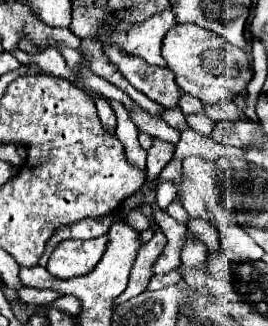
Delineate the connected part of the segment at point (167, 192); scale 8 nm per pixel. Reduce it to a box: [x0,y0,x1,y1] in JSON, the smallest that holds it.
[157,180,177,210]

